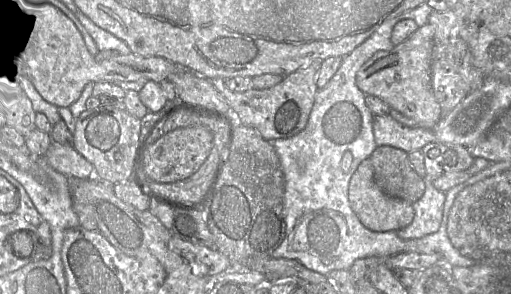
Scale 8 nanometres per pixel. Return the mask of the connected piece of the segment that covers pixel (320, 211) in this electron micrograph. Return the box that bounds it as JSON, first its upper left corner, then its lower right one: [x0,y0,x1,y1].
[267,16,481,275]

